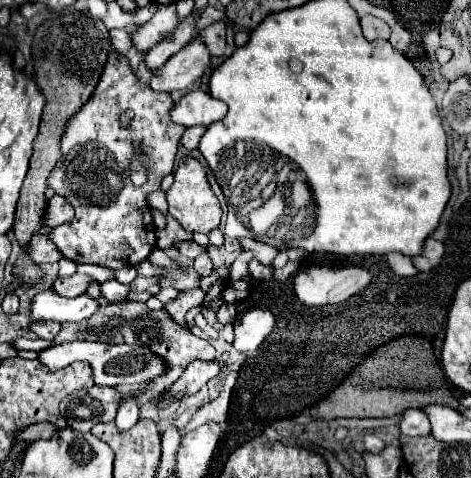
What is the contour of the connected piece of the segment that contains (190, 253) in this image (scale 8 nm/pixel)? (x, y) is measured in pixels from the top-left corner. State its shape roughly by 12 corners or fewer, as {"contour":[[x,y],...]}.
{"contour":[[194,241],[178,243],[178,251],[188,259],[208,253]]}

